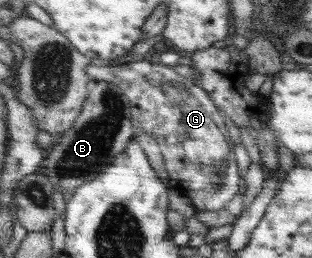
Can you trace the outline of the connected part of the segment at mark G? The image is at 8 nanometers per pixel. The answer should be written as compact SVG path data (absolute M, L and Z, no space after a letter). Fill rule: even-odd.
M154 56L119 66L92 66L85 69L92 83L105 80L123 90L130 100L131 122L136 131L153 137L165 160L169 186L180 192L196 211L215 211L225 208L239 191L237 165L229 162L233 151L221 131L224 118L209 100L207 92L197 86L196 80L175 74L170 66L158 62Z

